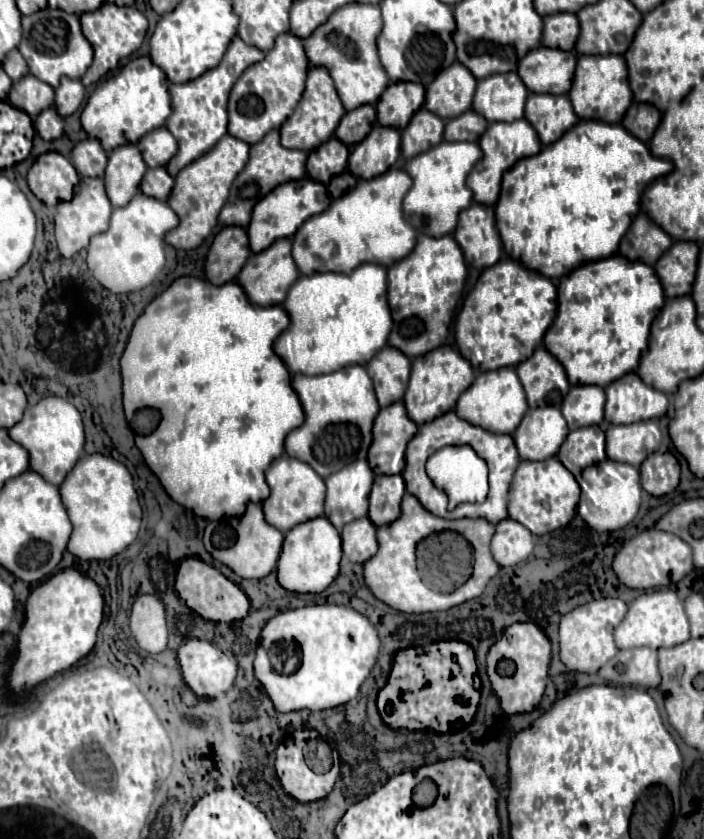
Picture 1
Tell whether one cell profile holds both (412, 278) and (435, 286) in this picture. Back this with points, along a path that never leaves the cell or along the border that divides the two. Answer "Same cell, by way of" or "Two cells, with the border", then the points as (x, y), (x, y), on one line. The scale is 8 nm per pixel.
Same cell, by way of (423, 282)

